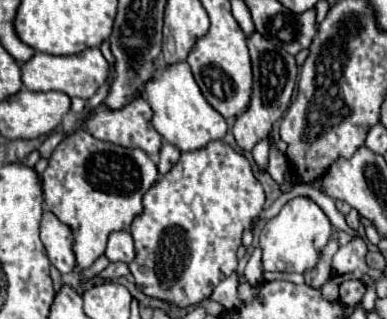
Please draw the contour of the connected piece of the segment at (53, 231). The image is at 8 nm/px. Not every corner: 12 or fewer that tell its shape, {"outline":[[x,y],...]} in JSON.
{"outline":[[53,212],[41,220],[41,242],[51,264],[75,268],[73,232]]}

